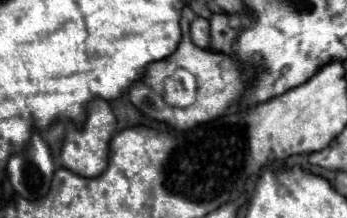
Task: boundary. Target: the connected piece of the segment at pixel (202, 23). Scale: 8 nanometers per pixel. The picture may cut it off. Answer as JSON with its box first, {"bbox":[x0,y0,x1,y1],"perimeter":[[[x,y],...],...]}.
{"bbox":[191,16,209,48],"perimeter":[[[195,16],[195,20],[191,22],[191,42],[199,48],[207,48],[209,46],[209,20]]]}

